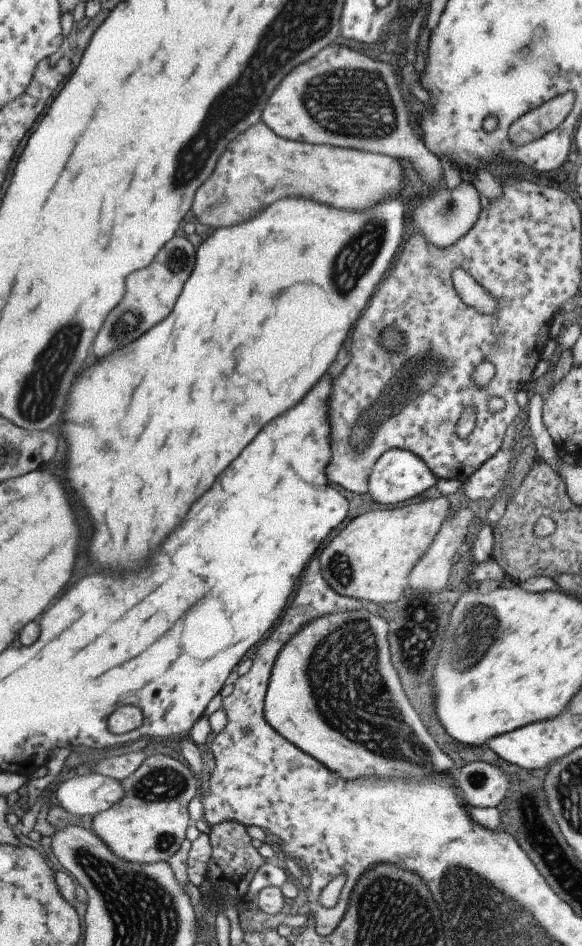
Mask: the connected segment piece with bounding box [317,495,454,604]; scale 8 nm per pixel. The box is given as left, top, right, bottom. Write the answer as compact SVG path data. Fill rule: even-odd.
M437 496L427 500L407 504L401 508L374 509L351 520L341 531L341 534L321 552L323 556L317 554L319 558L321 576L325 582L331 586L341 596L349 598L359 598L359 600L369 600L373 604L385 604L385 602L395 602L408 584L408 574L415 566L415 563L425 554L434 536L439 532L444 520L450 515L454 506L449 501L449 497Z

